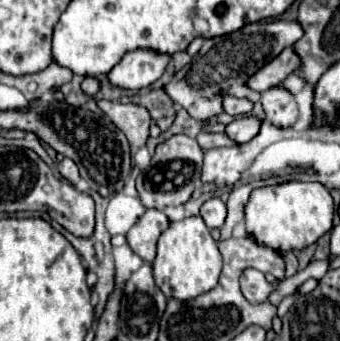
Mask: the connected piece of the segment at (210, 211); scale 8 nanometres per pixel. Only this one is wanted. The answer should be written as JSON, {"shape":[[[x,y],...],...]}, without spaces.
{"shape":[[[217,196],[209,198],[201,206],[201,218],[209,228],[221,228],[221,224],[225,222],[225,202],[219,200]]]}

